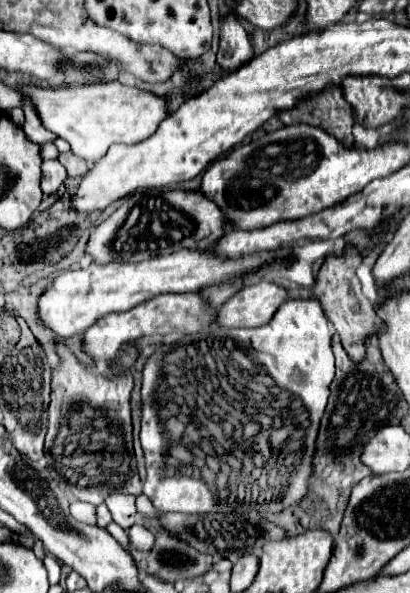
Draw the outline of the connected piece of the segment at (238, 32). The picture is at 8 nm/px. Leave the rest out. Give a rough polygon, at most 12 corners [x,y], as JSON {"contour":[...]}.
{"contour":[[237,18],[221,26],[217,66],[235,72],[253,60],[253,46]]}

